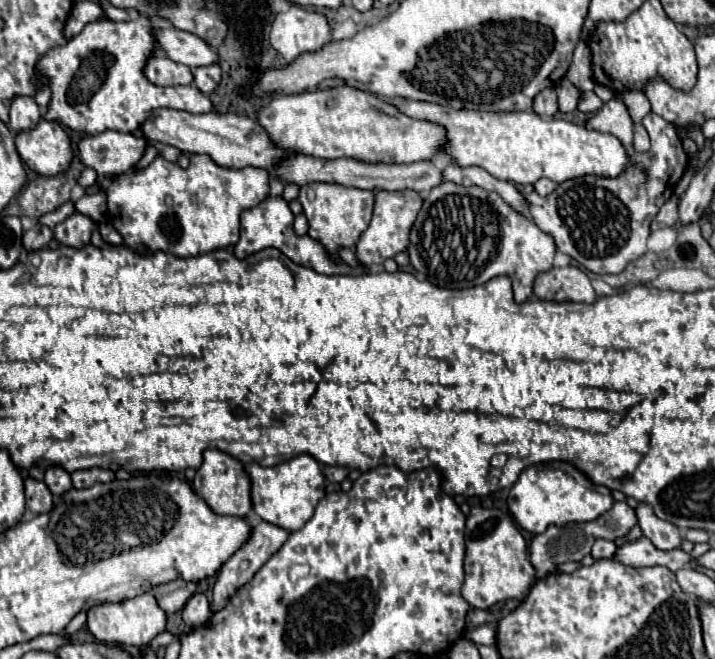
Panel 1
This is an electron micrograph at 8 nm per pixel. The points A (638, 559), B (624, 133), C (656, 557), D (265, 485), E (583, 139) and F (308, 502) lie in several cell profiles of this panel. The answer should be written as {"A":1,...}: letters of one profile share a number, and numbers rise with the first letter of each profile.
{"A":1,"B":2,"C":1,"D":3,"E":4,"F":3}

